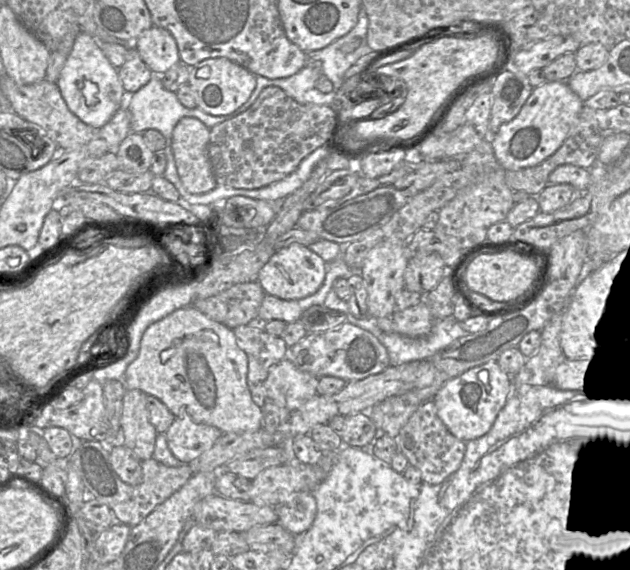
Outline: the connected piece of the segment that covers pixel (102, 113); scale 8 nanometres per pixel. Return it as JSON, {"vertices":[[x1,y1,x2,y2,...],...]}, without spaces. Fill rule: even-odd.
{"vertices":[[79,33,66,63,56,82,68,109,85,124,99,129,104,126,125,105,126,92,120,81,118,69,106,58,98,41,87,33],[90,81,97,85,98,95,94,104,87,103,79,82]]}

